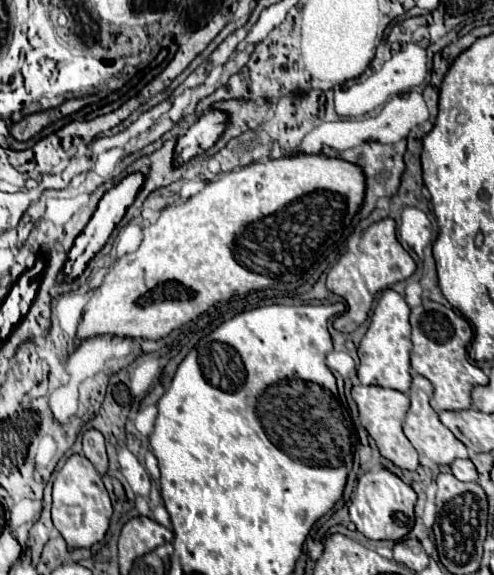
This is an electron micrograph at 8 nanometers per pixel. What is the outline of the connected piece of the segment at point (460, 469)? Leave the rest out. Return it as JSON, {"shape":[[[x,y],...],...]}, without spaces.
{"shape":[[[456,460],[452,466],[452,474],[462,482],[474,482],[478,480],[478,472],[470,460]]]}

